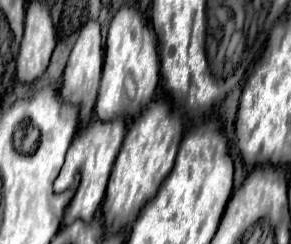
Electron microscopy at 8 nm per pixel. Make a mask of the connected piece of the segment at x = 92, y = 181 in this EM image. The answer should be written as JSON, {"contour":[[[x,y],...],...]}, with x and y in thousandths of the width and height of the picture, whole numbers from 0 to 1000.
{"contour":[[[326,484],[306,500],[306,516],[271,541],[230,623],[230,648],[223,648],[223,672],[216,672],[216,697],[203,713],[203,730],[189,738],[189,779],[196,787],[223,787],[237,779],[251,754],[258,754],[258,730],[271,721],[271,754],[223,852],[223,893],[216,893],[216,918],[237,926],[251,918],[258,902],[320,902],[320,885],[333,877],[333,861],[347,852],[347,828],[354,828],[354,803],[361,803],[361,770],[368,770],[368,738],[375,738],[375,713],[381,713],[381,689],[388,689],[388,664],[402,648],[402,623],[423,590],[423,566],[430,566],[430,492],[381,492],[381,500],[333,500]]]}

